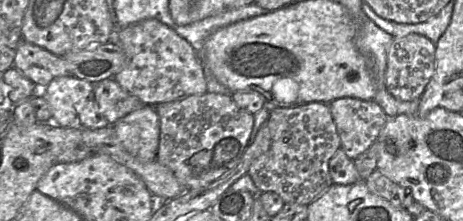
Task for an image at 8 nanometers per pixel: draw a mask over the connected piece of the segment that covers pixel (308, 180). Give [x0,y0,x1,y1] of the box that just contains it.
[247,102,341,205]

